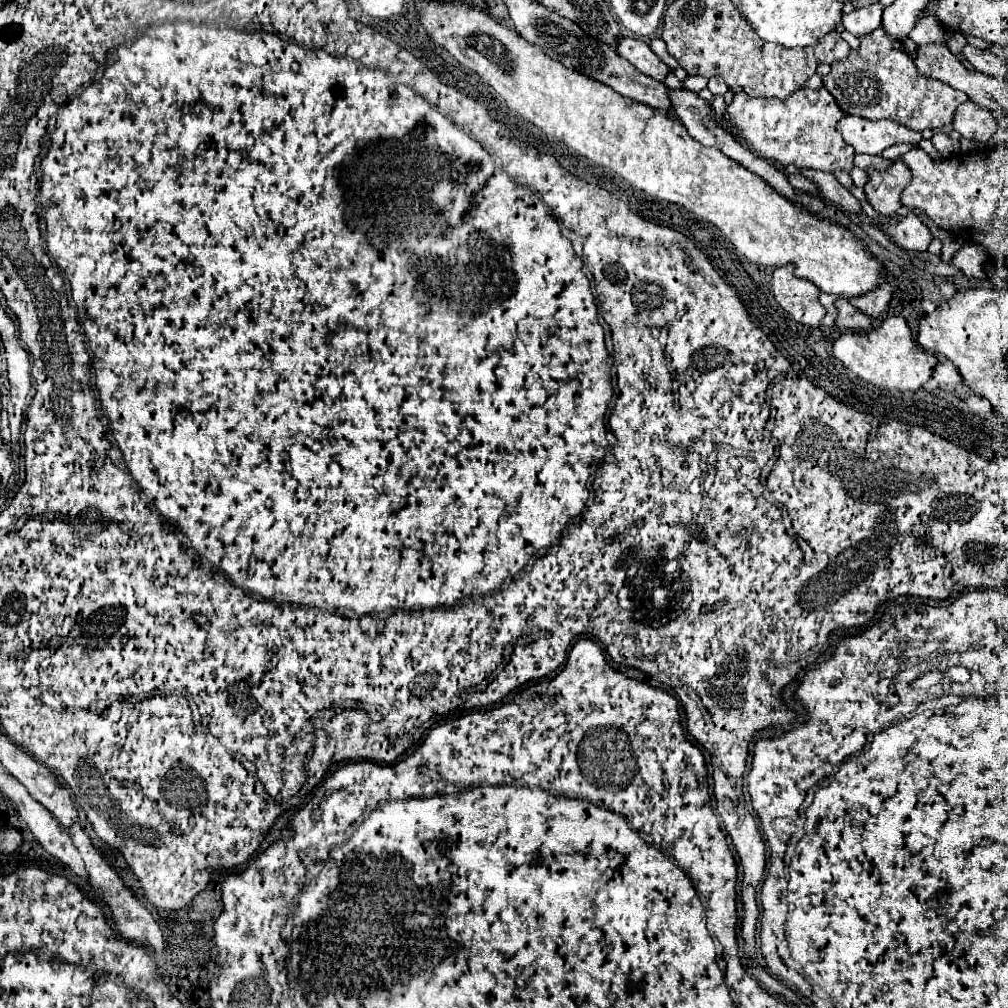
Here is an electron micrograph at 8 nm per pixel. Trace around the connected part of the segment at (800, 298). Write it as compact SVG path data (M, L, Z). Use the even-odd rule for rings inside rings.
M790 265L774 269L772 295L776 303L782 309L786 309L790 319L802 325L818 327L826 313L826 309L818 303L820 289L806 279L794 277L790 271Z

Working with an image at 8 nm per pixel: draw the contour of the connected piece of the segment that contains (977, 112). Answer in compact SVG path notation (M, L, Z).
M964 101L962 105L958 105L958 109L954 113L952 127L966 139L986 143L992 139L992 135L996 131L994 121L996 121L996 117L988 109L974 105L974 101Z

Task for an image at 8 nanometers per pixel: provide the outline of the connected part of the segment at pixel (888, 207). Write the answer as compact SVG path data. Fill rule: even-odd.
M894 161L884 171L868 167L866 173L868 173L868 183L864 185L866 201L880 215L896 213L902 207L900 195L912 177L908 165L904 161Z

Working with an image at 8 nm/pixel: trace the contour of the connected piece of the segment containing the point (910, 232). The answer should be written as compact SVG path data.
M908 213L898 225L890 225L884 229L892 237L892 241L906 251L926 251L932 241L930 229L914 213Z

